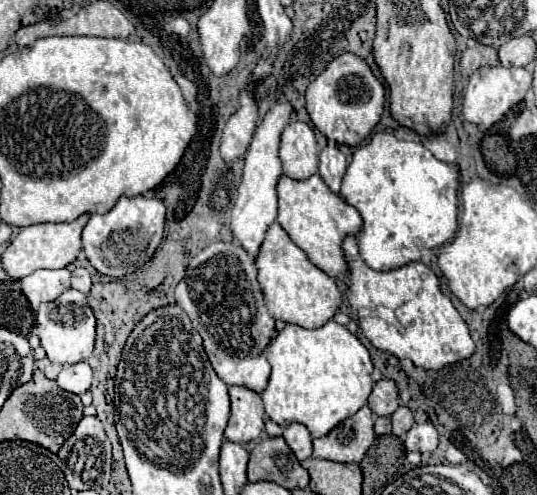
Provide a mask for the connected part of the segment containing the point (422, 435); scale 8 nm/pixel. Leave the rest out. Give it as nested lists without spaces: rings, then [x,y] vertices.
[[[415,423],[405,439],[405,449],[407,451],[419,451],[419,453],[431,453],[439,445],[439,435],[437,429],[431,423]]]

